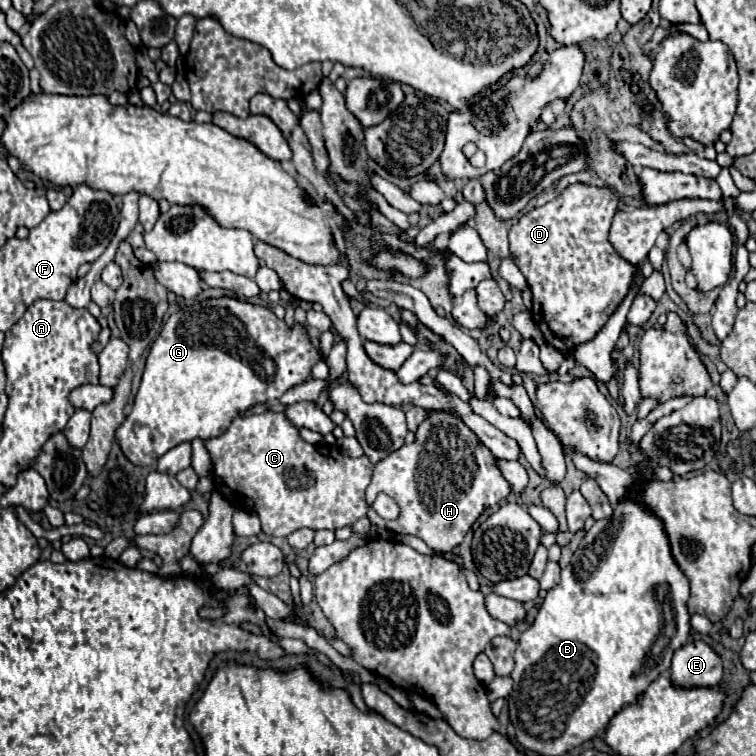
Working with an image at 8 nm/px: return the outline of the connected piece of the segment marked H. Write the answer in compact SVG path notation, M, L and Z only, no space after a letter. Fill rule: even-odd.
M432 412L432 420L424 420L418 428L414 444L404 444L374 466L372 482L366 488L368 520L380 528L422 538L434 550L452 552L476 518L508 494L510 484L500 476L496 458L472 436L472 430L464 428L456 416ZM378 492L388 494L400 506L400 516L396 520L380 520L372 508Z

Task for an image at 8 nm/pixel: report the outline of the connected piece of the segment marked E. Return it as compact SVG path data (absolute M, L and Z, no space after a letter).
M702 640L674 652L670 678L678 686L716 686L722 680L722 658Z

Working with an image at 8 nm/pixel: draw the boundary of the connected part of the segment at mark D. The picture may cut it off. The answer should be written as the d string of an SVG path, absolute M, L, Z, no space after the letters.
M576 182L560 192L554 200L536 206L524 214L510 230L510 252L516 258L520 272L526 276L532 290L532 318L542 332L546 344L562 352L572 352L576 346L590 342L608 322L612 312L624 300L632 282L632 264L620 258L608 242L612 216L618 210L618 198L604 186L586 186Z

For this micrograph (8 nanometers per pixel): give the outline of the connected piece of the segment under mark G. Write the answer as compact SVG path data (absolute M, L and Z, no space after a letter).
M222 296L200 300L168 318L160 336L150 348L142 384L132 412L116 430L116 440L124 456L136 466L152 466L170 448L192 442L194 438L210 440L228 430L234 418L242 416L256 404L276 402L286 390L312 380L312 368L318 364L318 350L312 346L302 324L286 326L270 308L246 300Z

